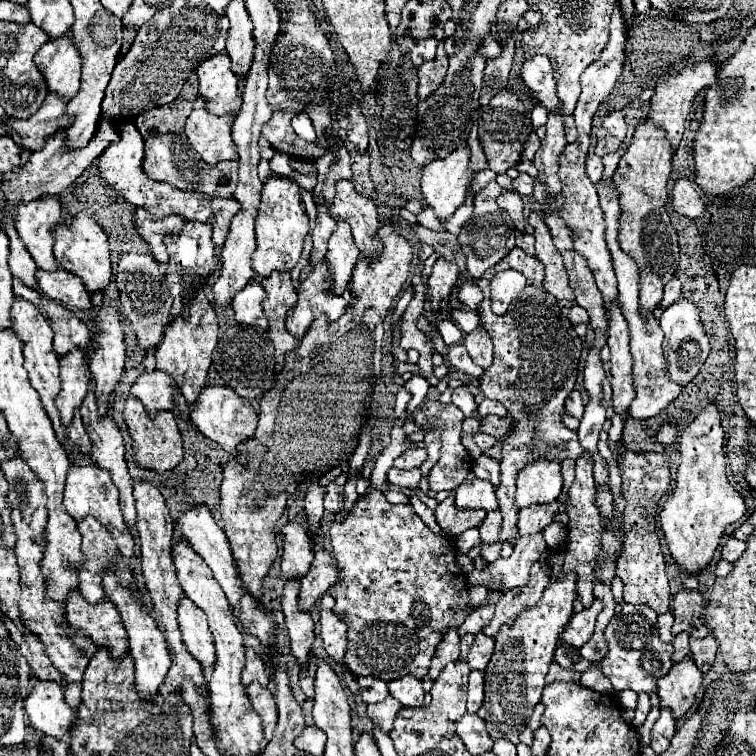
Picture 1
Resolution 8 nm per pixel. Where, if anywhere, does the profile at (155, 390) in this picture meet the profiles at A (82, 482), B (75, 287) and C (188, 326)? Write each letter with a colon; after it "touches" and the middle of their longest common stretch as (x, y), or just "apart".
A: apart
B: apart
C: touches (170, 375)

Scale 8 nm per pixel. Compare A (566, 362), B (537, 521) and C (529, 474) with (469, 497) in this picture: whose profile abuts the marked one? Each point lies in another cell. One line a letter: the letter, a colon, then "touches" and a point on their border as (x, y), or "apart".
A: touches (496, 497)
B: apart
C: apart

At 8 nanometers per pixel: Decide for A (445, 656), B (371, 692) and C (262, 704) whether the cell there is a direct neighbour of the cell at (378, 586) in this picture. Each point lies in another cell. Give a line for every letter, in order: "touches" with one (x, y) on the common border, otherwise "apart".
A: touches (437, 645)
B: touches (376, 677)
C: apart

